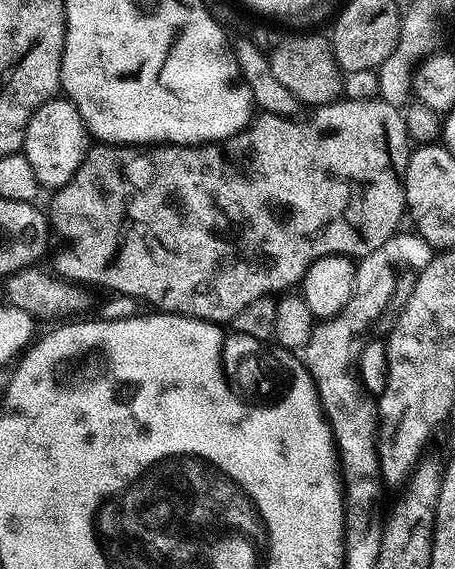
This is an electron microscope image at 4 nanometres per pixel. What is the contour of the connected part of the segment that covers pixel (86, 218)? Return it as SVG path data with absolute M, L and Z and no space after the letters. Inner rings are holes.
M340 99L331 102L329 105L318 106L314 110L312 117L304 116L302 119L292 119L289 117L278 117L272 113L260 112L258 116L252 120L251 124L244 127L240 133L234 133L232 137L227 137L224 141L208 143L206 145L152 145L150 147L124 147L121 145L108 145L106 143L95 143L88 148L87 153L83 156L81 167L77 167L77 171L73 175L73 179L69 179L69 183L65 183L59 189L54 190L51 201L51 209L49 208L49 220L54 227L54 230L67 237L67 241L71 246L60 255L53 266L54 272L58 276L76 283L80 283L85 287L91 285L101 285L107 289L112 289L115 293L124 293L127 297L140 297L143 301L148 301L151 307L164 313L179 313L183 317L196 317L202 321L213 321L216 323L231 323L236 315L236 312L246 306L254 298L266 298L268 295L282 294L284 291L290 290L292 287L298 286L302 282L305 271L317 259L329 257L332 255L342 255L352 259L362 259L368 257L373 251L377 251L377 247L381 247L381 243L388 241L390 237L395 236L400 228L399 220L404 220L407 200L405 199L405 191L403 190L403 172L407 170L407 160L411 157L413 148L412 142L407 136L407 128L405 127L405 119L401 112L400 106L390 105L382 99L372 99L369 101L348 101Z

